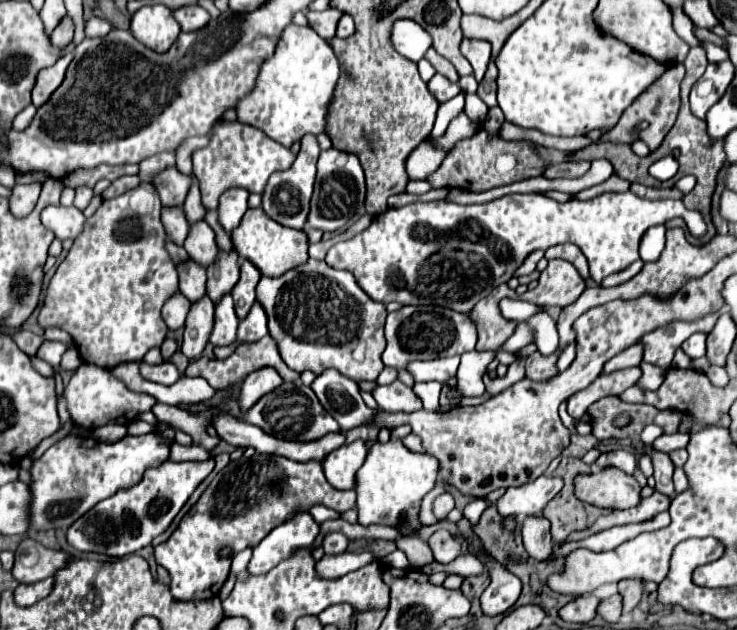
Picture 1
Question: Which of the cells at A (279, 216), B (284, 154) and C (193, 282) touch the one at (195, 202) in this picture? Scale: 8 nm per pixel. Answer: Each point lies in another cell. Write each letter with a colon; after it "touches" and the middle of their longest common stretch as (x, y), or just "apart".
A: apart
B: touches (199, 192)
C: apart

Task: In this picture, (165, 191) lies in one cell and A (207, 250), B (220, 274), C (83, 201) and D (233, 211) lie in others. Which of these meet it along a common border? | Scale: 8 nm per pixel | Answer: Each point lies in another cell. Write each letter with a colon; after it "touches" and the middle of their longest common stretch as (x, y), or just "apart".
A: apart
B: apart
C: apart
D: apart

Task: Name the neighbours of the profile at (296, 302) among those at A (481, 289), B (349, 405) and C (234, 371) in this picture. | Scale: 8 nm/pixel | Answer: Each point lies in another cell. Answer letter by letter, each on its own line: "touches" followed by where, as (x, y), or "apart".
A: touches (356, 281)
B: touches (340, 373)
C: touches (282, 356)

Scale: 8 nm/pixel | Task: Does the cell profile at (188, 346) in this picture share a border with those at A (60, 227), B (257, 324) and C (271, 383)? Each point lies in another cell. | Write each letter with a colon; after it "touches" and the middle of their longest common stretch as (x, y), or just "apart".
A: apart
B: apart
C: apart

